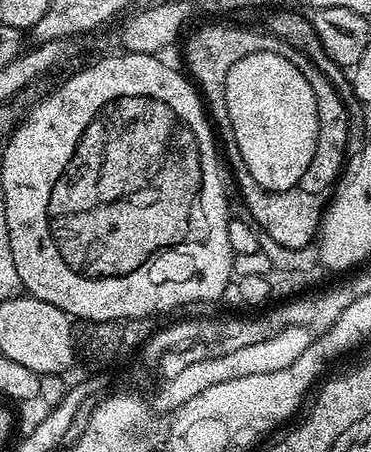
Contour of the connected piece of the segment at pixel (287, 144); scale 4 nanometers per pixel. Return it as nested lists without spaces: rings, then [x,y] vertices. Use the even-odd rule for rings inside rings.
[[[273,51],[245,55],[245,59],[237,59],[237,63],[229,67],[229,75],[225,79],[225,103],[229,107],[229,119],[237,139],[237,148],[241,151],[241,159],[245,159],[245,167],[249,167],[249,175],[253,175],[253,179],[257,179],[257,183],[269,191],[296,188],[301,175],[305,175],[305,167],[309,167],[313,159],[319,130],[317,99],[305,75],[301,75],[301,71],[297,71],[289,59],[273,55]]]

